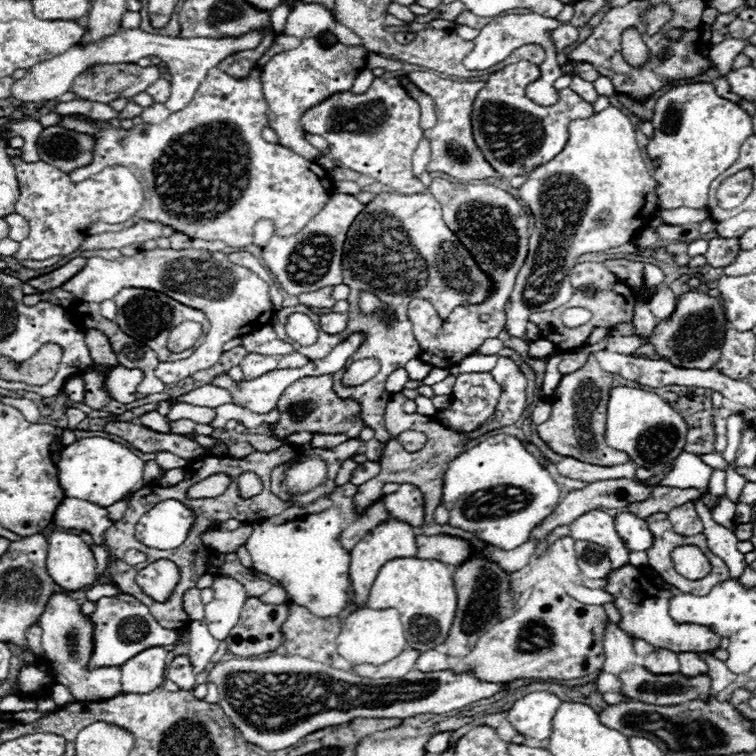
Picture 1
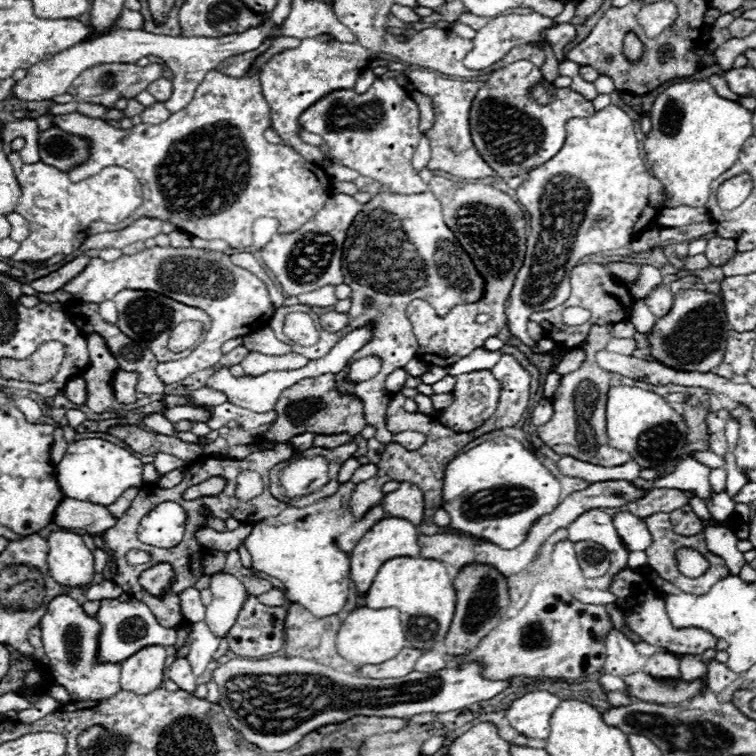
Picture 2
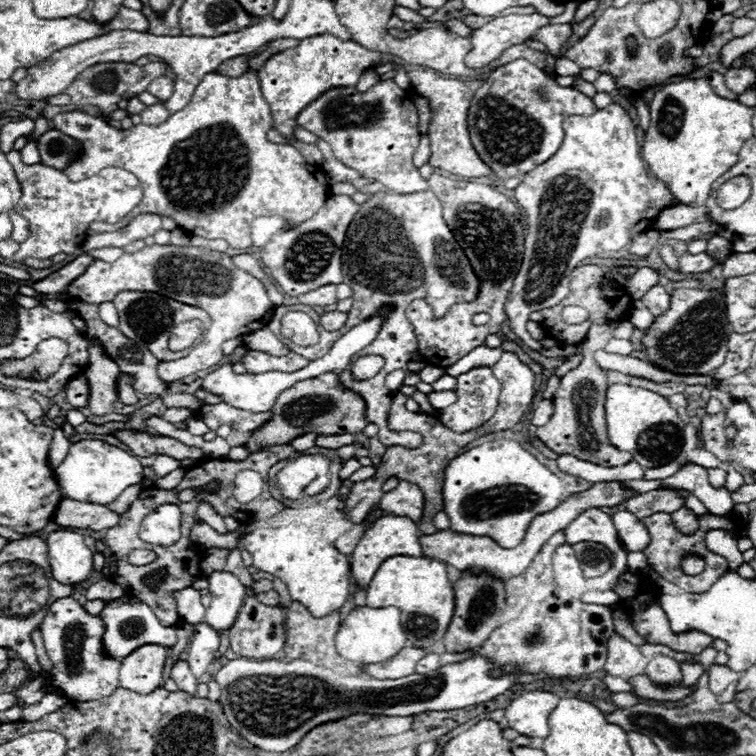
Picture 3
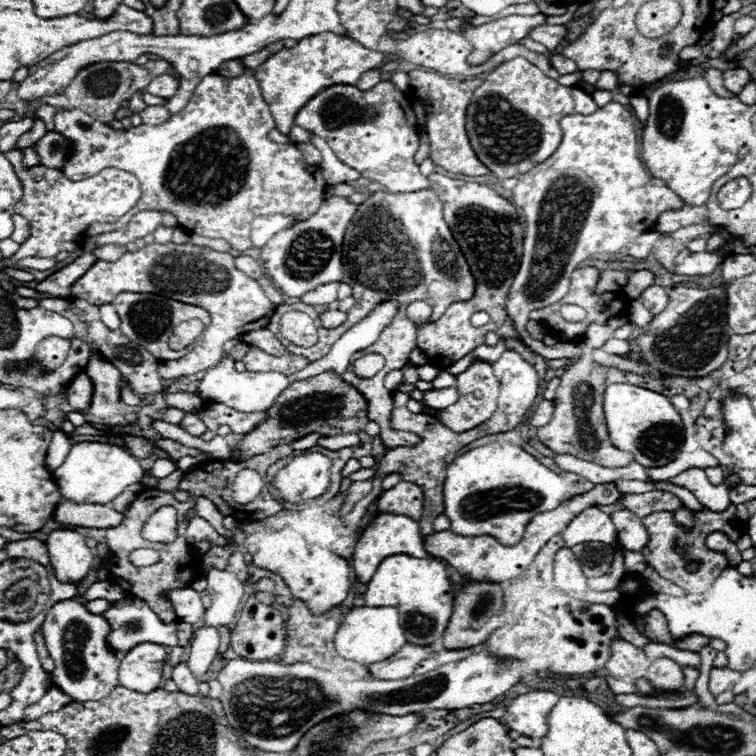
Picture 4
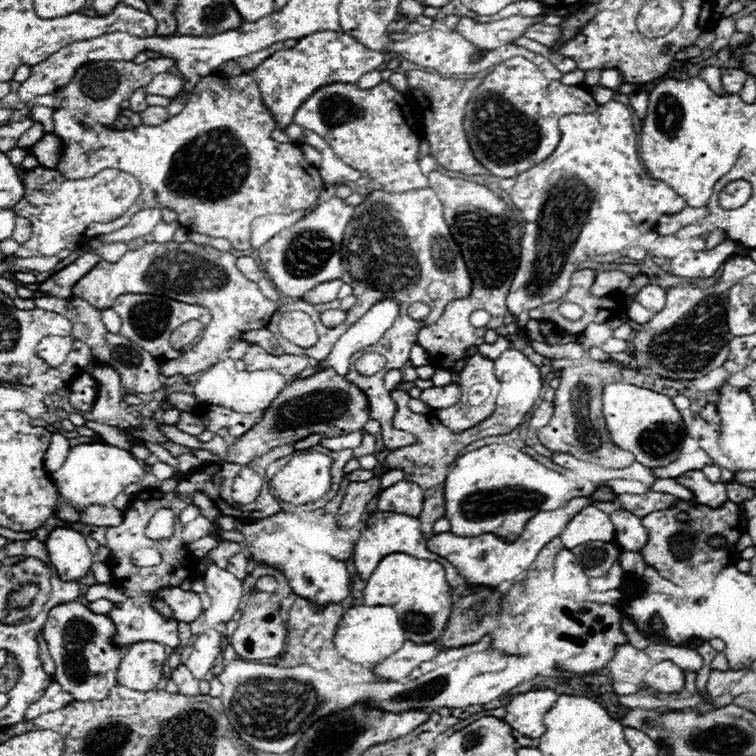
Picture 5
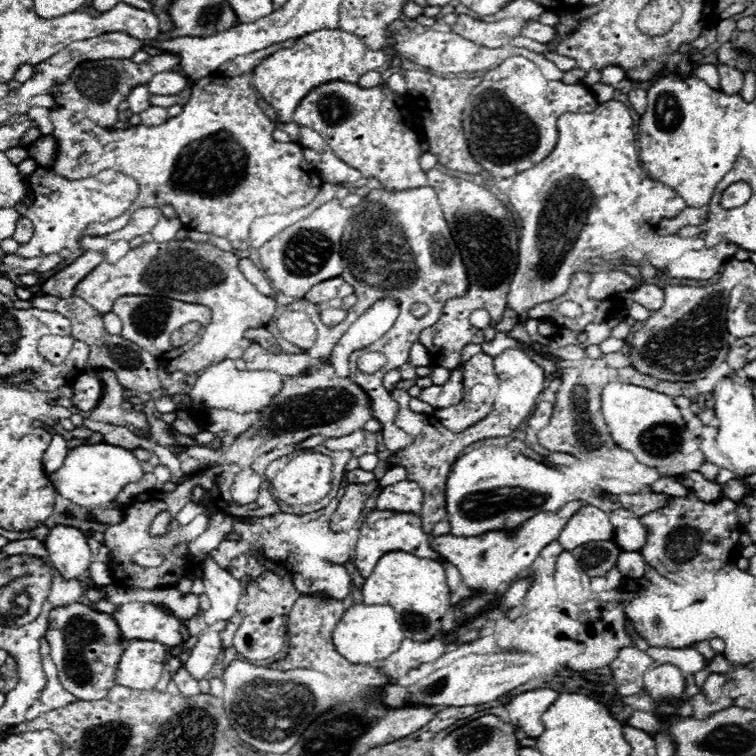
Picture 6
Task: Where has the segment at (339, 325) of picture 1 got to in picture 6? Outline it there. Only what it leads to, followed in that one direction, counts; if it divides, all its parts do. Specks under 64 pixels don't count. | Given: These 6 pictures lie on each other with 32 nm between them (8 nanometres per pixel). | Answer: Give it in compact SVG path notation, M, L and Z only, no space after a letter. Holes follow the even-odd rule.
M328 308L328 310L320 312L320 318L322 318L324 324L334 326L334 324L338 324L338 322L342 322L346 318L346 310L342 310L342 308Z

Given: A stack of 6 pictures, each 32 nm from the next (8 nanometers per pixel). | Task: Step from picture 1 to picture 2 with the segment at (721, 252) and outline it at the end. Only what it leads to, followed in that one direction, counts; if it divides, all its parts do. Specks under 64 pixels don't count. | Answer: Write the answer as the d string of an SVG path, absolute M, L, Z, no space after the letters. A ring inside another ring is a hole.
M720 236L708 240L706 256L710 258L712 266L722 266L724 262L728 262L732 258L732 254L736 254L736 242L734 240L720 238Z

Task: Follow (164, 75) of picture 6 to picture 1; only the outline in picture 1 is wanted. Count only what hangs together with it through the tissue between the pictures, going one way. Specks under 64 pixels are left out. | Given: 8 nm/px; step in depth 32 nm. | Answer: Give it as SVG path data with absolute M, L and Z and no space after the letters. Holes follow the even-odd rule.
M160 78L160 80L156 80L152 86L148 86L148 90L146 90L152 98L154 98L154 102L166 102L168 100L168 96L170 96L170 82L168 80L164 80L164 78Z

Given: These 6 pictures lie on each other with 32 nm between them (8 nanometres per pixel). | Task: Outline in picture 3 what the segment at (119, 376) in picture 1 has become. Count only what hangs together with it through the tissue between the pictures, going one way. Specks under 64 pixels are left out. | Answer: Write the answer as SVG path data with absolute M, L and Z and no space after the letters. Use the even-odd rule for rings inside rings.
M120 374L120 378L118 378L118 400L122 404L138 404L138 396L132 390L132 378L128 378L124 374Z

